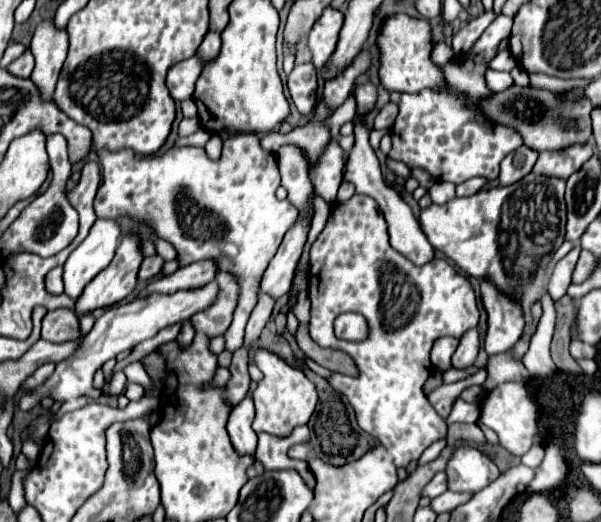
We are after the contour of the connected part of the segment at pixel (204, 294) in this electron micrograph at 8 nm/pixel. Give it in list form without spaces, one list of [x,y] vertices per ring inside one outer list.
[[[211,282],[203,288],[197,290],[183,290],[183,292],[175,292],[171,296],[161,296],[161,294],[153,294],[145,300],[133,300],[127,302],[123,306],[117,308],[109,308],[103,316],[97,318],[95,326],[91,328],[89,334],[83,336],[81,340],[81,348],[77,348],[77,352],[73,352],[73,356],[69,356],[69,360],[61,360],[55,368],[55,372],[49,376],[49,380],[45,380],[45,384],[37,386],[31,392],[23,392],[17,408],[27,412],[33,406],[37,406],[45,396],[53,398],[53,402],[67,402],[79,396],[87,396],[91,398],[91,386],[93,386],[93,378],[95,372],[111,358],[117,358],[117,354],[137,346],[141,340],[155,336],[161,328],[171,326],[175,322],[183,322],[189,320],[193,314],[205,310],[217,296],[217,284]]]

